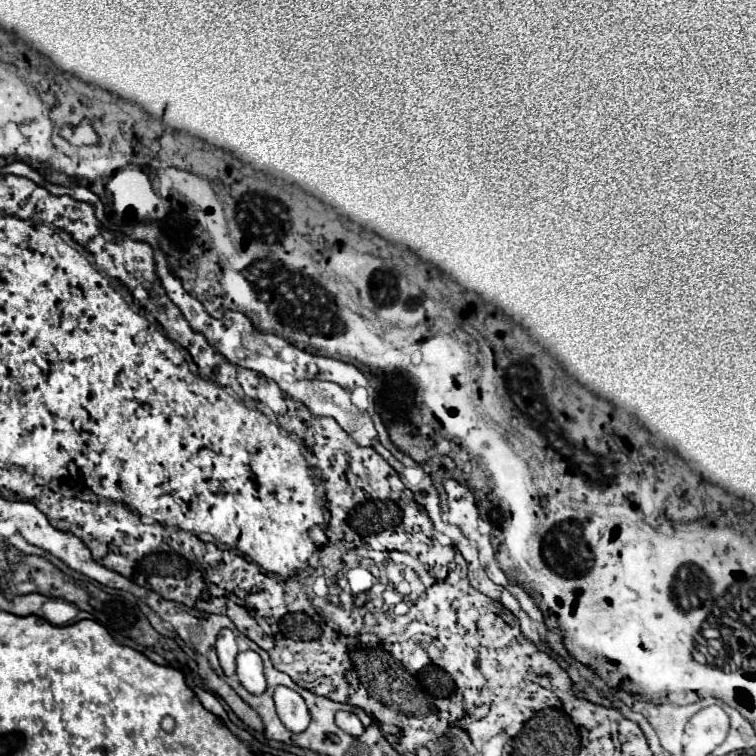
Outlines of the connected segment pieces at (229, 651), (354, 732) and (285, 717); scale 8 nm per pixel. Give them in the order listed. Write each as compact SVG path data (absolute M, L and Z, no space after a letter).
M224 628L218 636L216 642L216 650L218 650L218 658L220 664L226 672L226 676L232 676L236 672L236 656L238 656L238 646L236 646L236 636L232 630Z
M338 712L338 714L336 714L336 724L338 724L344 732L348 732L350 736L354 736L354 738L358 738L358 736L364 732L362 722L360 722L358 716L352 714L352 712Z
M278 686L274 690L274 702L276 702L276 712L282 720L282 724L290 732L304 732L310 724L310 712L304 702L304 698L286 686Z

